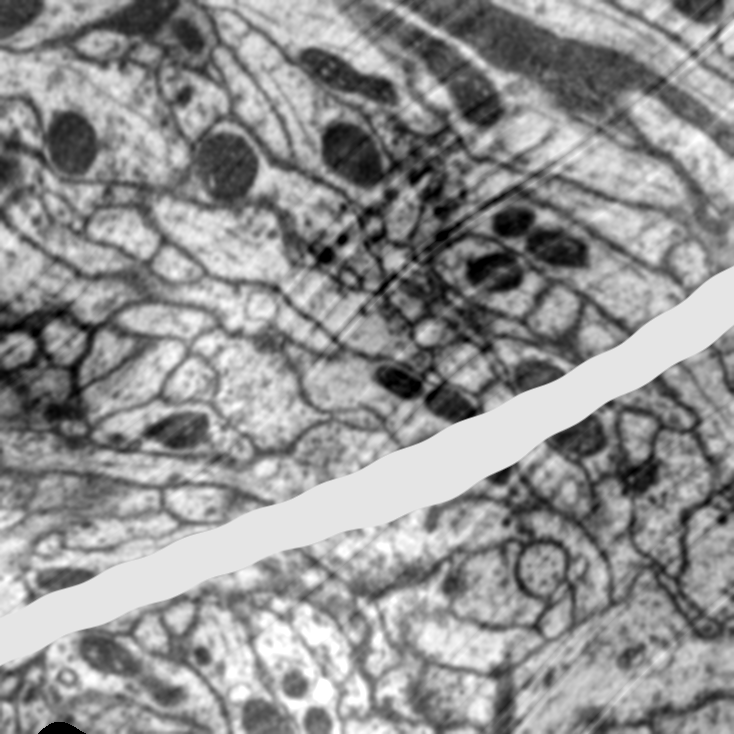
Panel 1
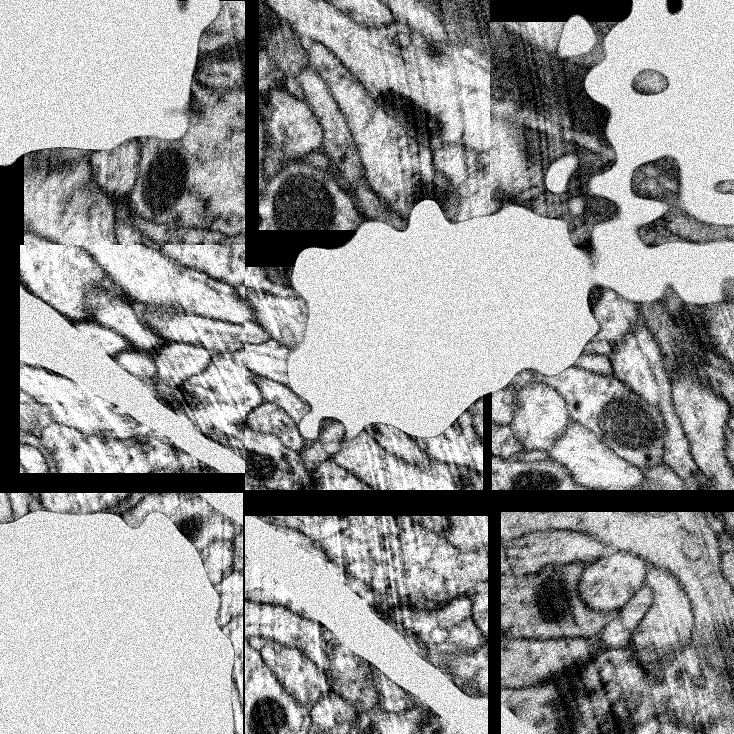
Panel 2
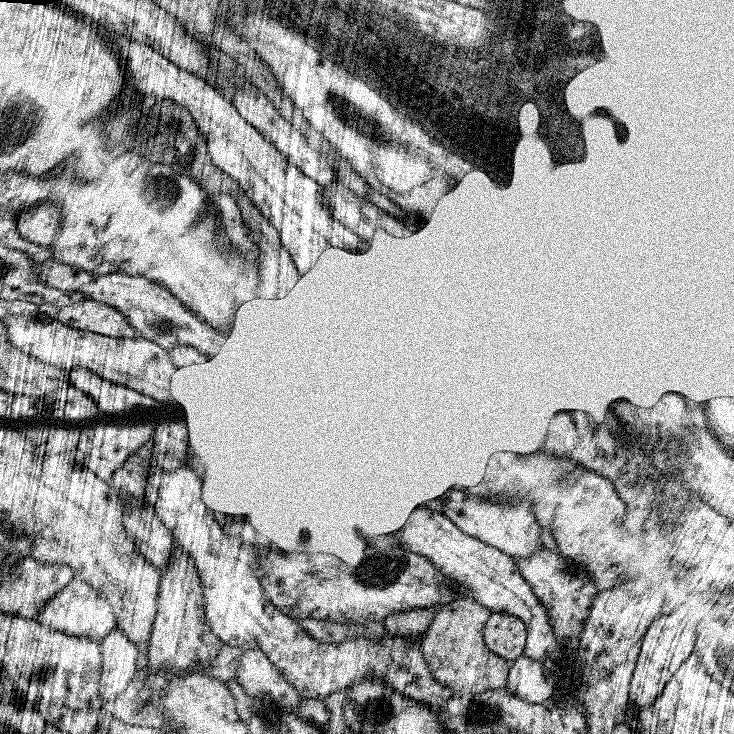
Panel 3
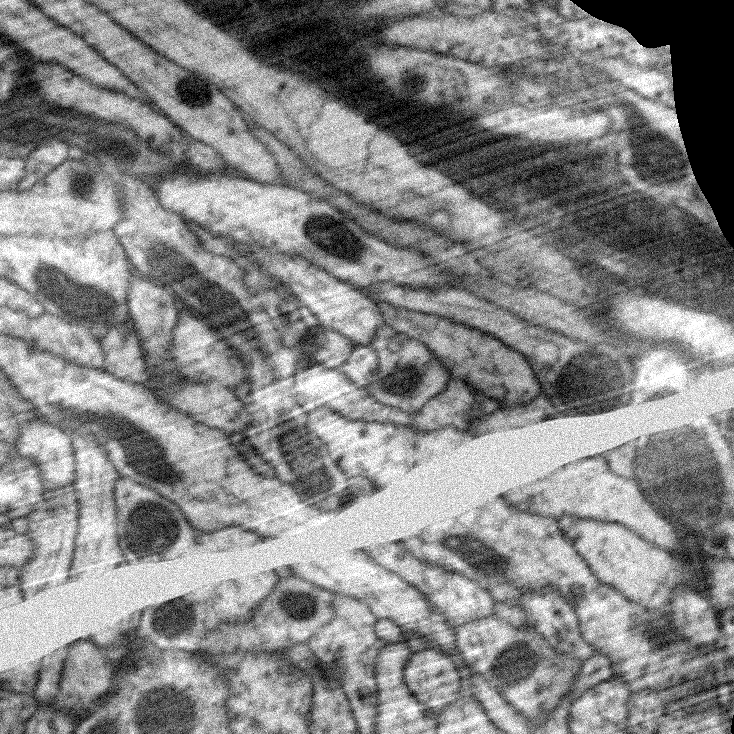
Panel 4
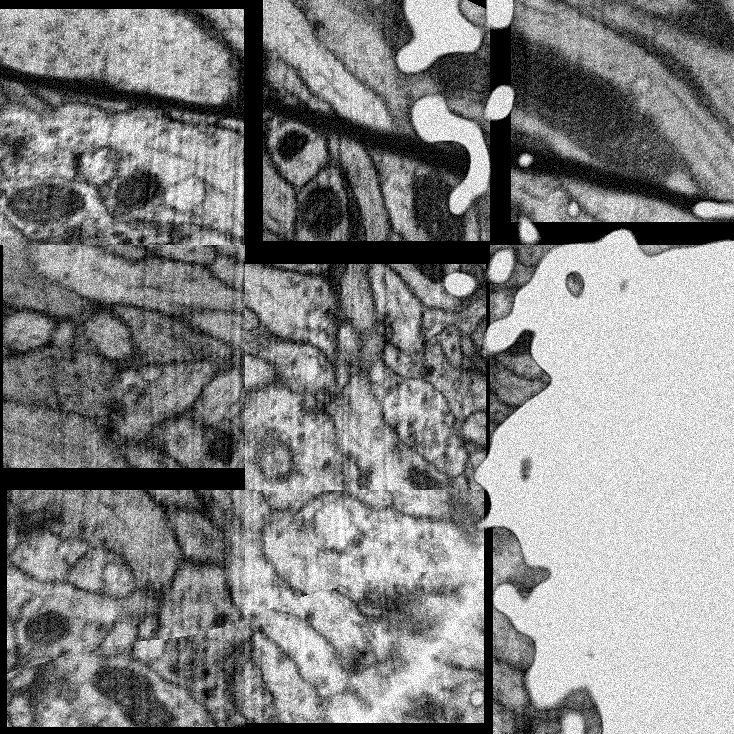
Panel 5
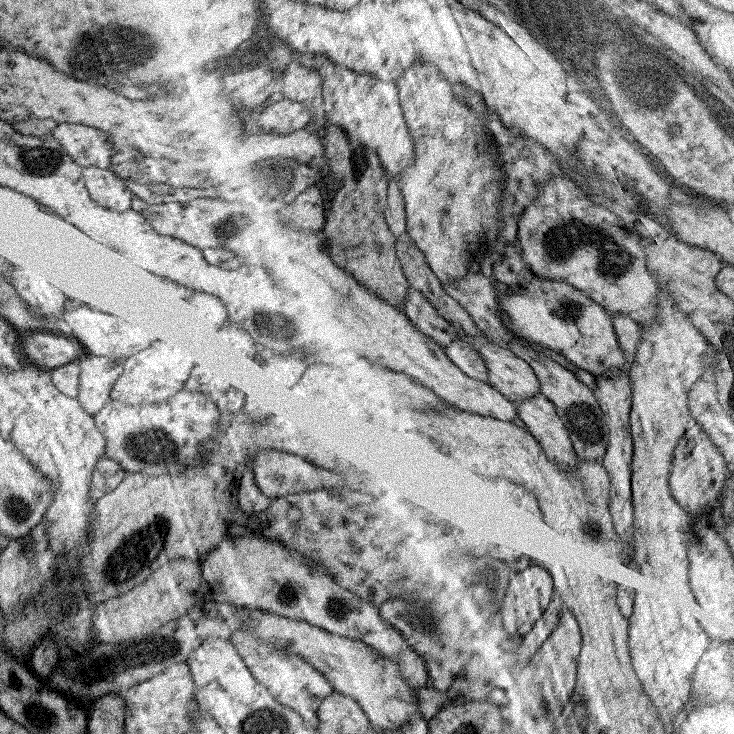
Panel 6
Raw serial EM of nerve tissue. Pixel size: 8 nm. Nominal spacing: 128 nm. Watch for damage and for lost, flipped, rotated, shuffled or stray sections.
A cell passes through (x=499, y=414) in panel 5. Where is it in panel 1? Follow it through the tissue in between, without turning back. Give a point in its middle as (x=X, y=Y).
(x=432, y=332)

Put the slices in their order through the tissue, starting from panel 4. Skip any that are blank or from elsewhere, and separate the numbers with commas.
4, 3, 5, 1, 2, 6

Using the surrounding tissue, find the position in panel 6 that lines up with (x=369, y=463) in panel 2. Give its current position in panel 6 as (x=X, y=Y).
(x=341, y=404)

